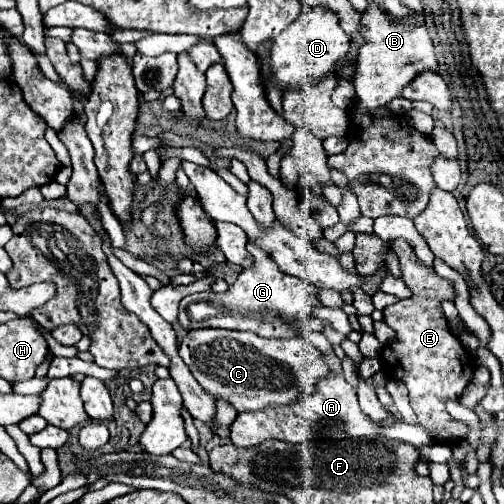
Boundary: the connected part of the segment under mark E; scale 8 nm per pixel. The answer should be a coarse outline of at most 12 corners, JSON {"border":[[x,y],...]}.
{"border":[[394,241],[414,295],[384,309],[382,371],[408,387],[418,425],[464,439],[450,417],[476,361],[440,309],[446,279]]}

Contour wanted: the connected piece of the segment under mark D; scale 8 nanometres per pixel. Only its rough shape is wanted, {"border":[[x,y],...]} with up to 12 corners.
{"border":[[304,7],[272,45],[272,79],[302,87],[348,55],[328,7]]}

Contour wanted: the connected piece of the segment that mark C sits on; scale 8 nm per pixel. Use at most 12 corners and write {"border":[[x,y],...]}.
{"border":[[194,329],[180,357],[238,413],[330,373],[306,339]]}

